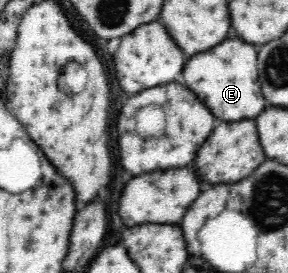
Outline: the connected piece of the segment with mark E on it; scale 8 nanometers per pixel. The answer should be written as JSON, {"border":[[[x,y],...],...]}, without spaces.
{"border":[[[241,38],[225,40],[211,50],[195,54],[183,70],[187,86],[199,94],[211,112],[221,120],[239,120],[239,118],[257,118],[265,108],[267,100],[261,92],[259,72],[257,72],[257,48]]]}

